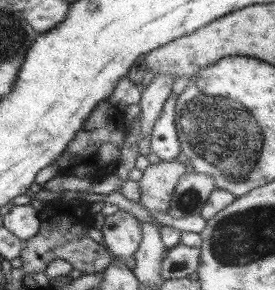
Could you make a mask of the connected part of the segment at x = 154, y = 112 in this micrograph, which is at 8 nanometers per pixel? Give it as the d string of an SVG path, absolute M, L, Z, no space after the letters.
M167 74L155 75L155 78L142 90L142 98L139 106L141 107L141 134L140 138L150 136L153 125L157 122L165 102L169 99L172 92L174 80Z

